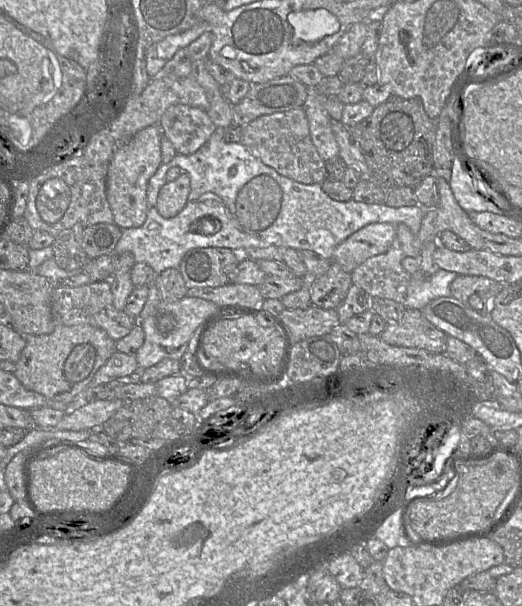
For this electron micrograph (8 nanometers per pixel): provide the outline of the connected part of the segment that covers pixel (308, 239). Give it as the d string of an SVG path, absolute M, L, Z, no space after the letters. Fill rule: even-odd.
M207 141L201 148L199 148L195 153L190 155L183 155L176 153L173 159L168 163L162 163L153 176L149 179L147 186L147 200L149 208L147 211L147 217L142 226L137 228L125 228L121 229L121 237L114 248L114 254L121 254L124 252L130 252L133 255L135 263L146 263L149 265L156 275L160 274L162 271L168 268L178 269L180 262L184 255L193 249L197 248L208 248L208 247L218 247L218 248L228 248L234 252L243 252L248 248L264 248L269 246L283 246L296 249L298 251L310 250L316 252L318 255L325 259L332 259L333 252L335 248L346 240L353 233L363 228L364 226L371 223L392 223L392 224L406 224L413 234L417 234L421 227L422 219L425 215L425 210L422 206L403 206L403 207L390 207L386 204L367 204L363 202L358 202L353 199L347 202L339 202L330 198L325 191L322 189L321 184L303 184L294 181L288 177L279 174L272 167L264 164L259 158L255 157L249 149L242 143L226 142L221 141ZM174 167L181 167L184 172L187 172L190 176L191 191L189 193L187 203L183 210L178 213L175 217L166 219L160 215L157 208L155 208L157 197L160 188L167 182L166 174L167 171Z

